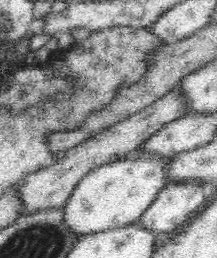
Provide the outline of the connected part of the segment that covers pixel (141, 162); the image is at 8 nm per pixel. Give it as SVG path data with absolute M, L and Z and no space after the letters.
M134 151L128 152L122 159L90 171L76 184L63 205L63 227L71 235L79 237L136 223L155 198L158 190L165 185L163 169L169 159L159 159L159 157L160 155L139 155Z

